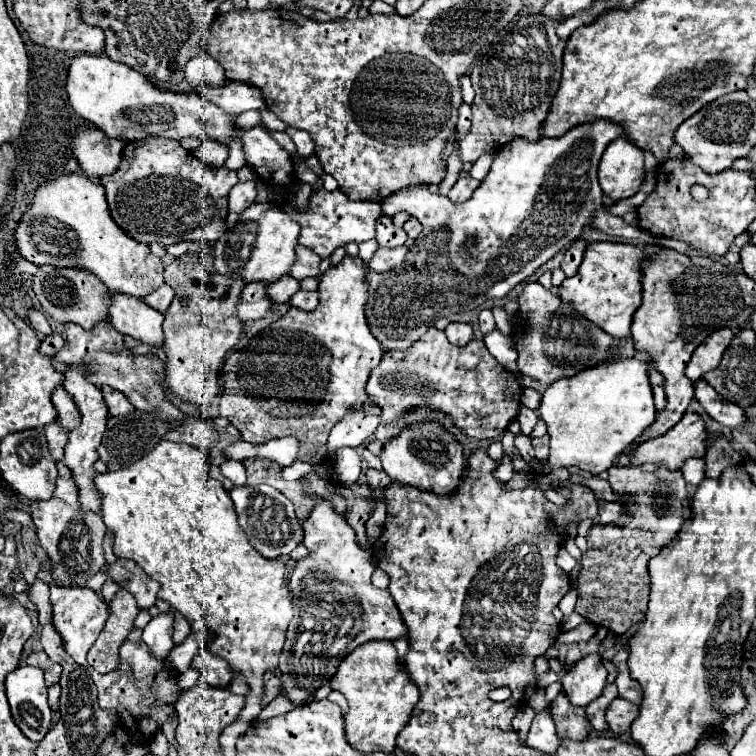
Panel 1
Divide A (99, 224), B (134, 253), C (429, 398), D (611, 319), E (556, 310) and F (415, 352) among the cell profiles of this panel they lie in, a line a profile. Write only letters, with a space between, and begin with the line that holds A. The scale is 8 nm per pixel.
A B
C F
D
E

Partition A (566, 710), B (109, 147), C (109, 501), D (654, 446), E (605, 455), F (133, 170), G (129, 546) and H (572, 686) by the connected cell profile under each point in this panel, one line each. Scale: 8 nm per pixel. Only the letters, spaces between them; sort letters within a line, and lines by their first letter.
A
B
C G
D
E
F
H

